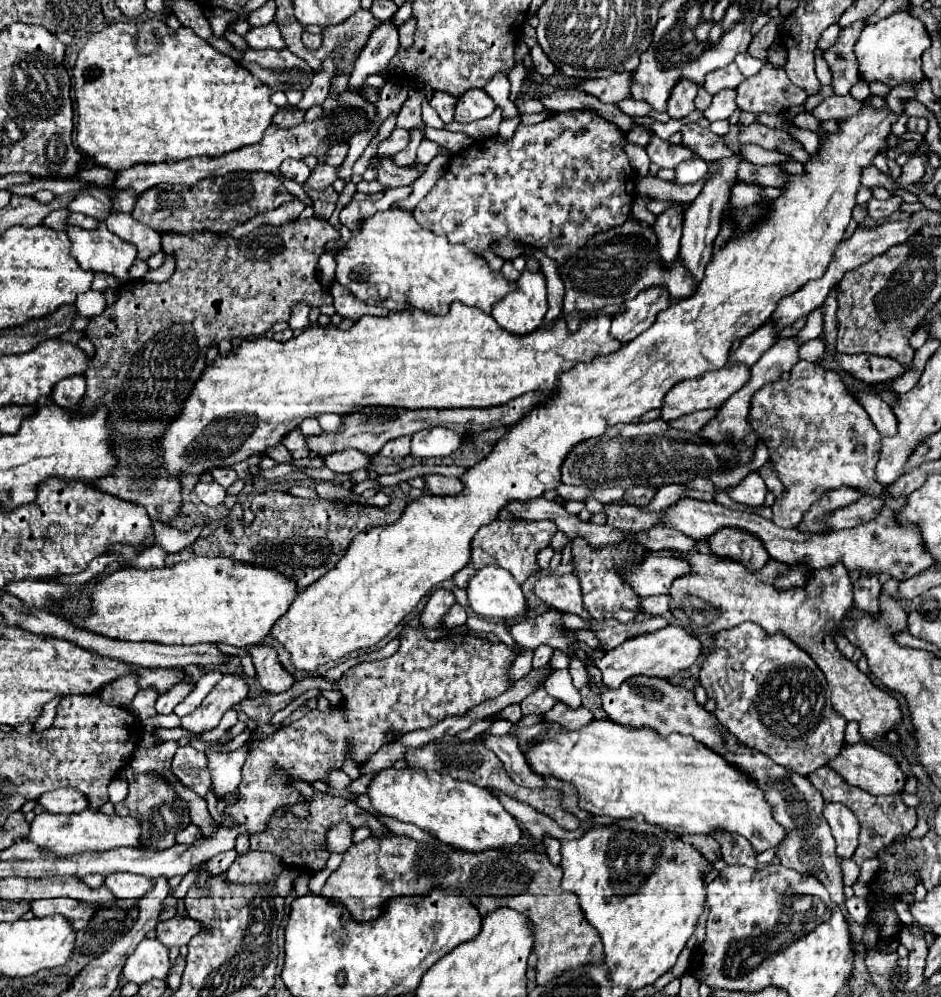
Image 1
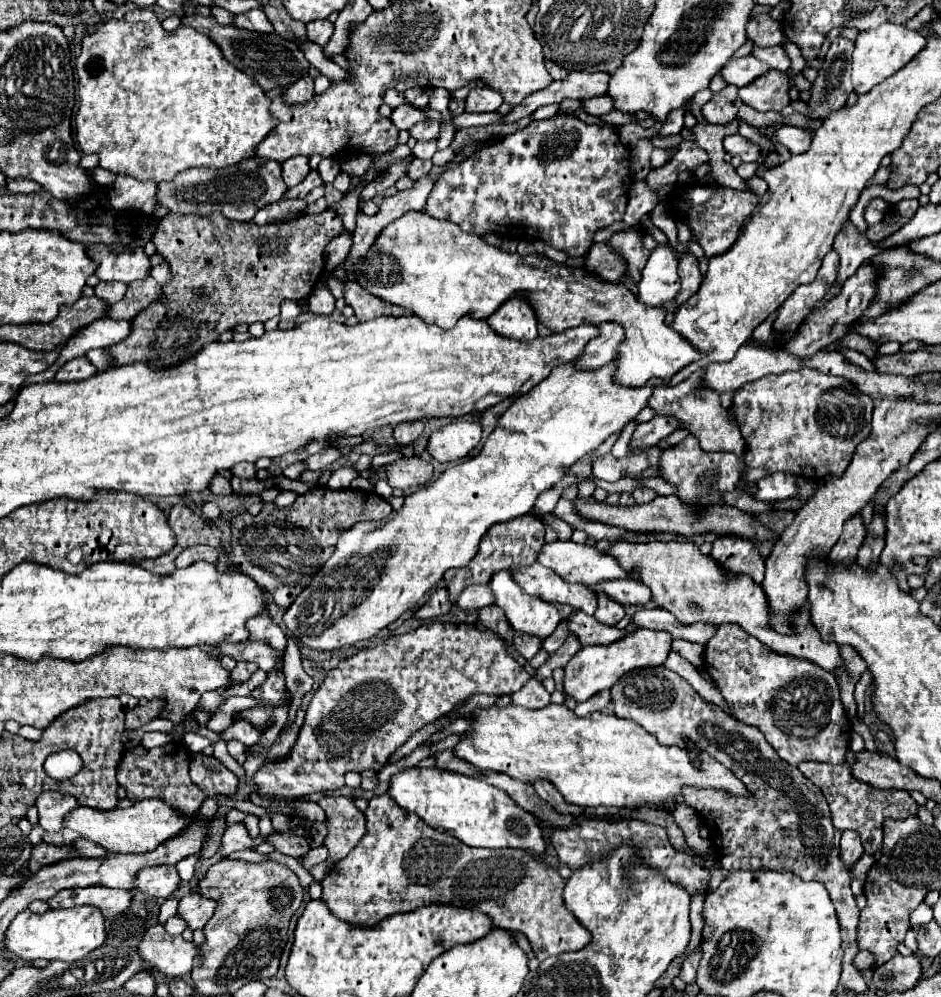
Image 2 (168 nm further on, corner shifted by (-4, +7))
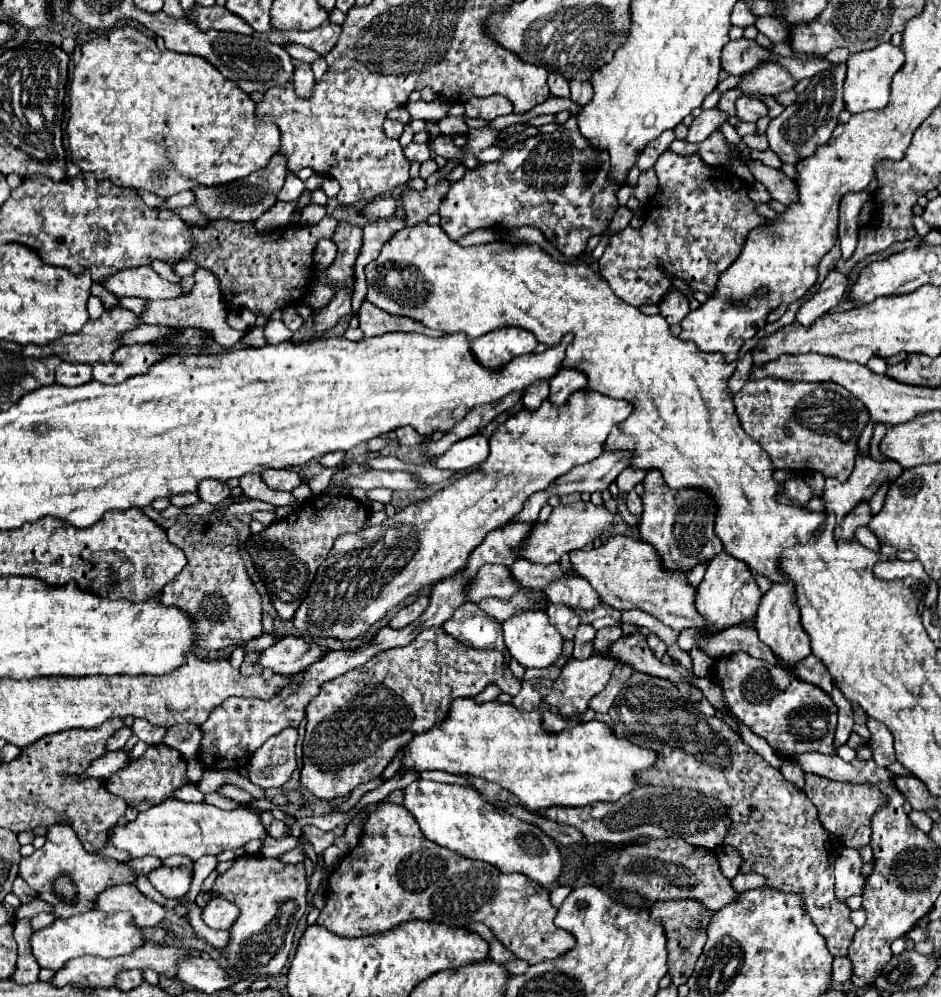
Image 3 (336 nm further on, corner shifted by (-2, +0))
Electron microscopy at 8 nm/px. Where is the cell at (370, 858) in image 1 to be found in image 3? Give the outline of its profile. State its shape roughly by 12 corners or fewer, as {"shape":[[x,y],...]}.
{"shape":[[378,803],[332,871],[340,937],[480,921],[530,965],[576,939],[522,873]]}

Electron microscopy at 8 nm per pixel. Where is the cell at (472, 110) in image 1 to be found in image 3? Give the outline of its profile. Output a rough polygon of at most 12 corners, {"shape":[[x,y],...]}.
{"shape":[[502,95],[472,97],[468,117],[496,119],[510,115],[512,103]]}

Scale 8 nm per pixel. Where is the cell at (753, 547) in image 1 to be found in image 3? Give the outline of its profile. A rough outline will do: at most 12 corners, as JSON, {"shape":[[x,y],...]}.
{"shape":[[720,553],[696,589],[700,631],[756,617],[762,593],[742,561]]}

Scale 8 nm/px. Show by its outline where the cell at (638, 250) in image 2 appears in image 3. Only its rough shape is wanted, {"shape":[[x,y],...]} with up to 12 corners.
{"shape":[[668,149],[598,261],[632,307],[710,297],[766,225],[744,181]]}

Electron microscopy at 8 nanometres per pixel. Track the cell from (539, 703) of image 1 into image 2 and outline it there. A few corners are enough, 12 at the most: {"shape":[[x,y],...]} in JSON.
{"shape":[[530,678],[528,686],[512,694],[512,704],[542,708],[550,694],[542,682]]}

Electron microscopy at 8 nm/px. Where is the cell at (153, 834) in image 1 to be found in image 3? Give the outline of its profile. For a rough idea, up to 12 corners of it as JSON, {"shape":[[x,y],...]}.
{"shape":[[162,743],[106,781],[138,811],[186,785],[182,753]]}

